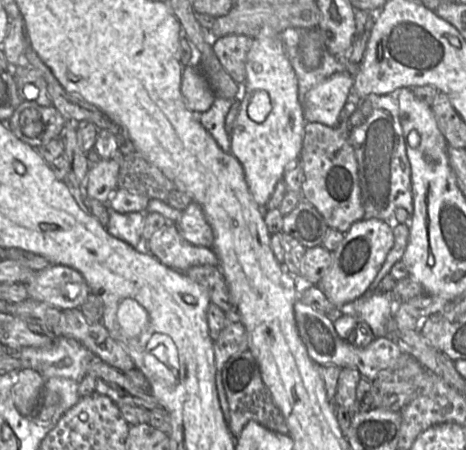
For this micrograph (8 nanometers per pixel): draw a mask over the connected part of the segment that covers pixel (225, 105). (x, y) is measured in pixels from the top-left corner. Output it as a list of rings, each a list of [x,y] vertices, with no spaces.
[[[215,97],[209,110],[197,114],[202,126],[212,135],[225,153],[230,153],[231,146],[231,137],[225,130],[225,118],[234,102],[235,99]]]

